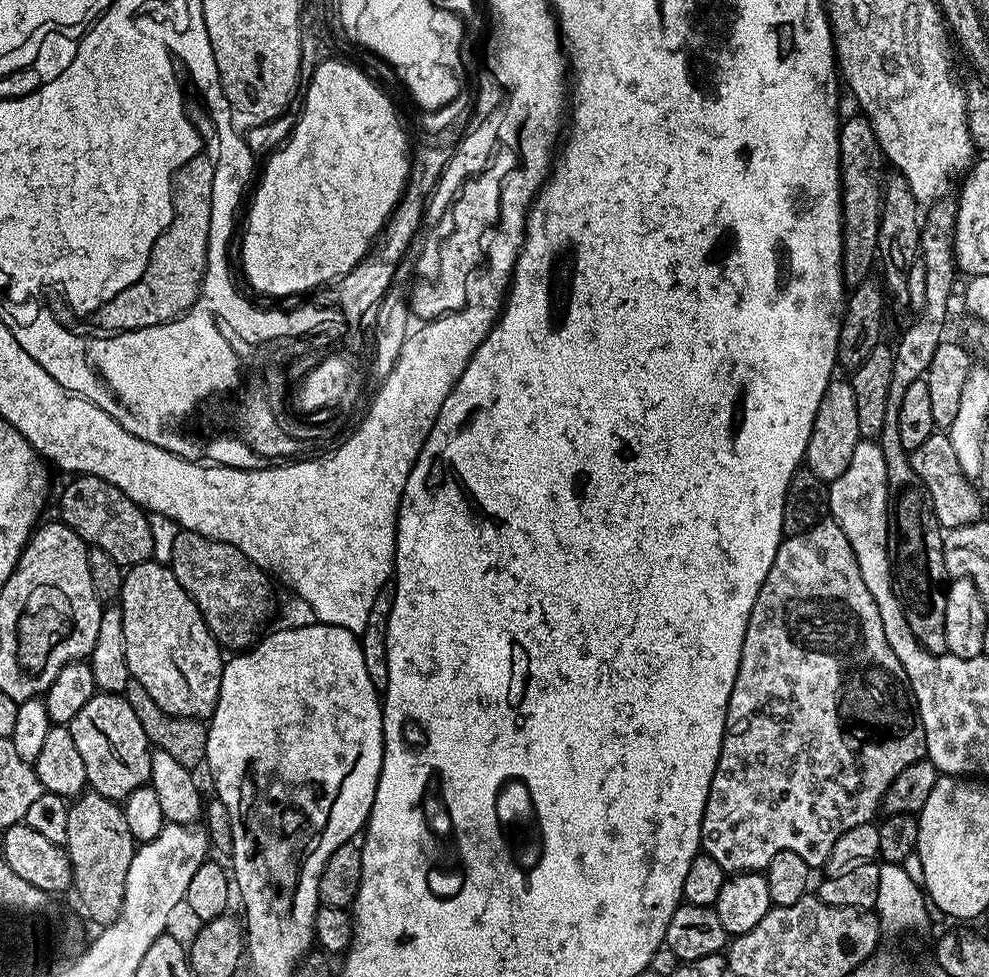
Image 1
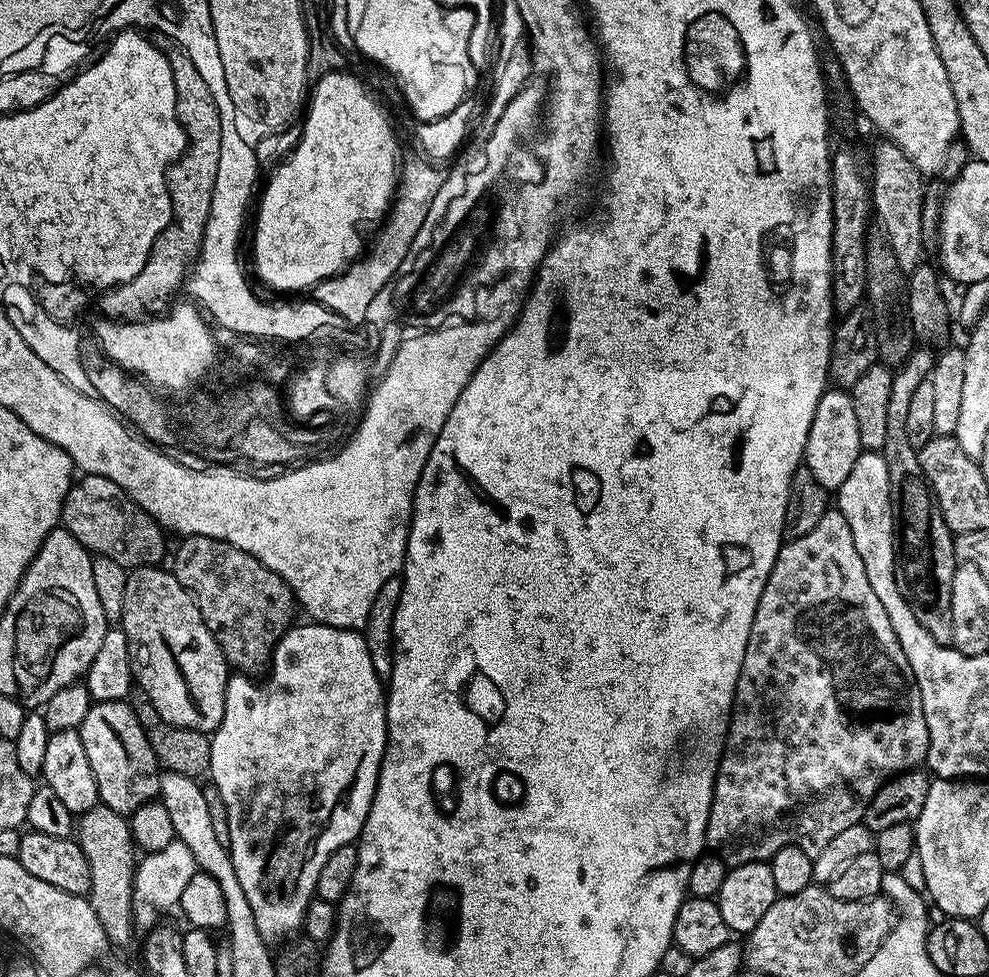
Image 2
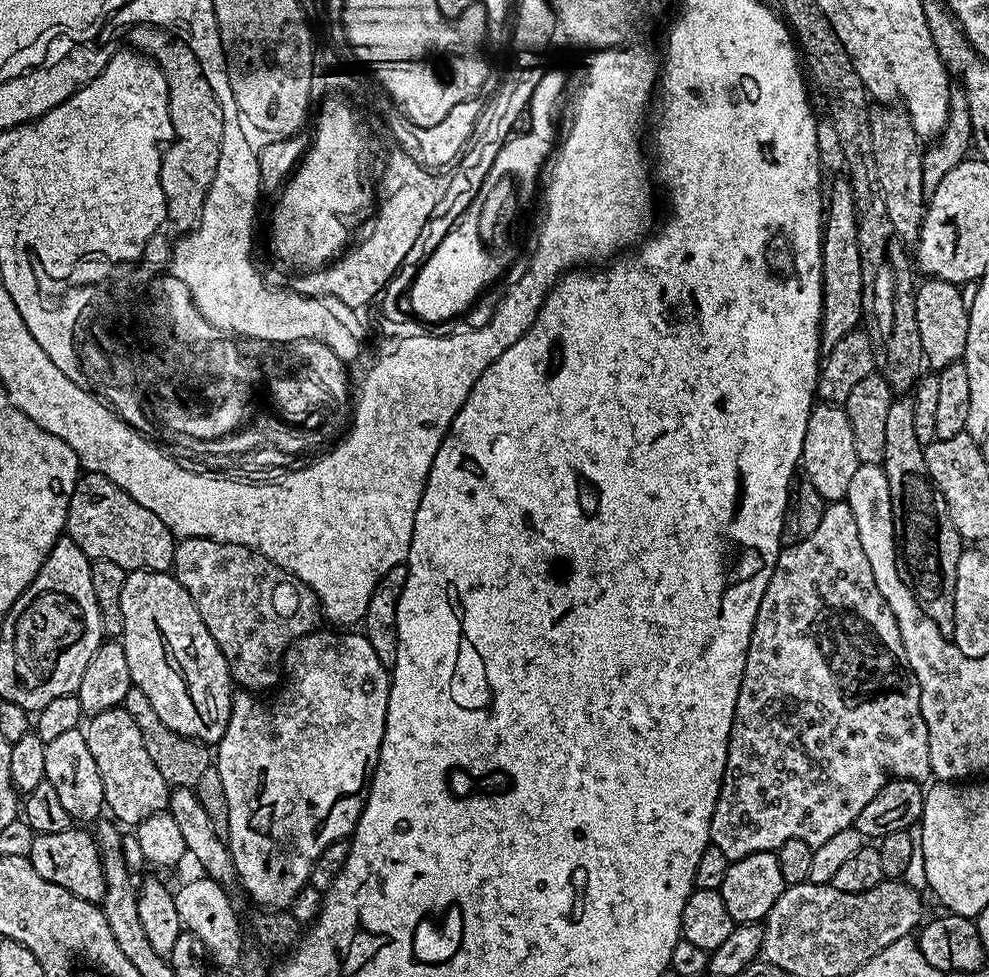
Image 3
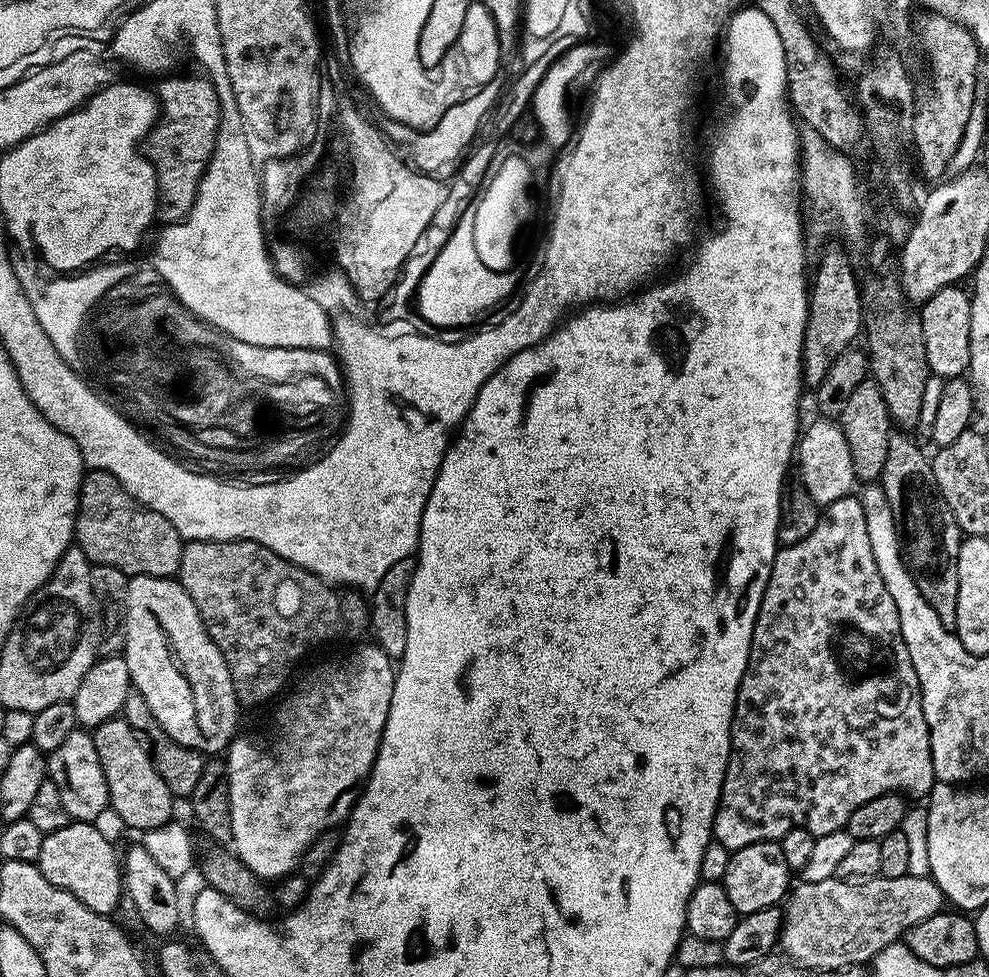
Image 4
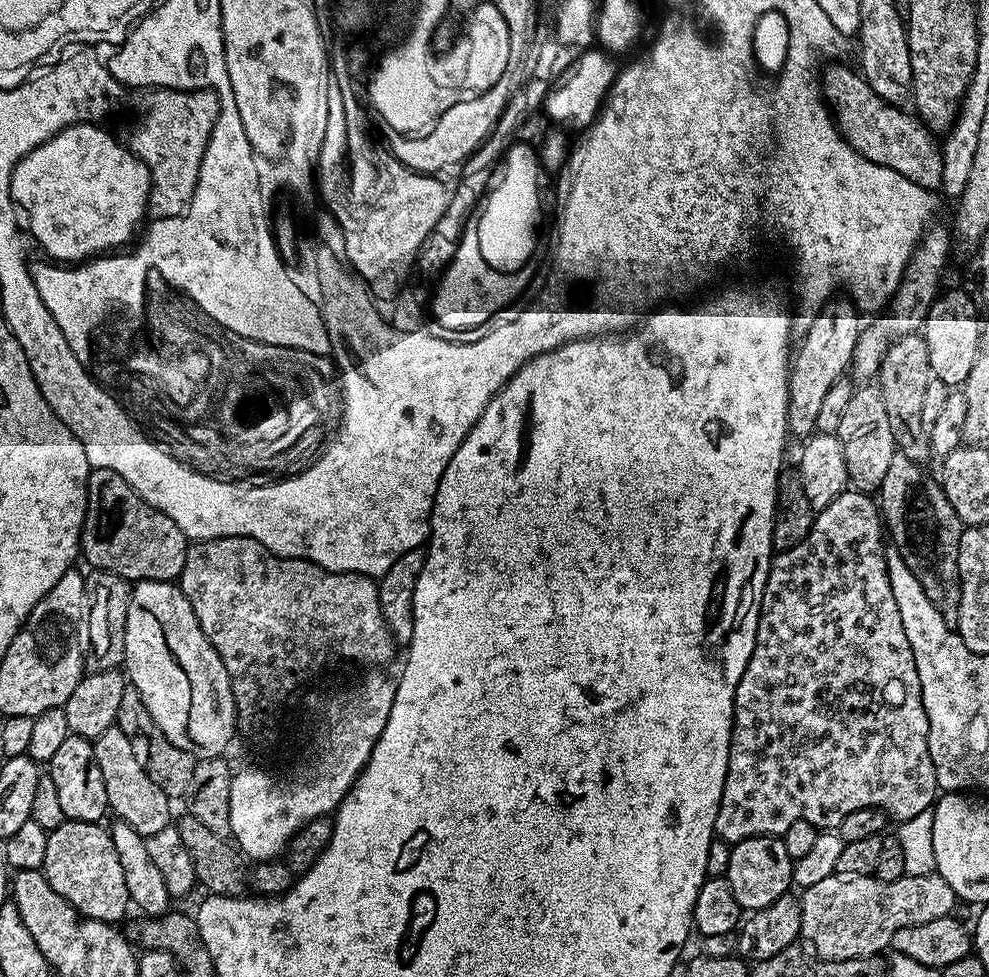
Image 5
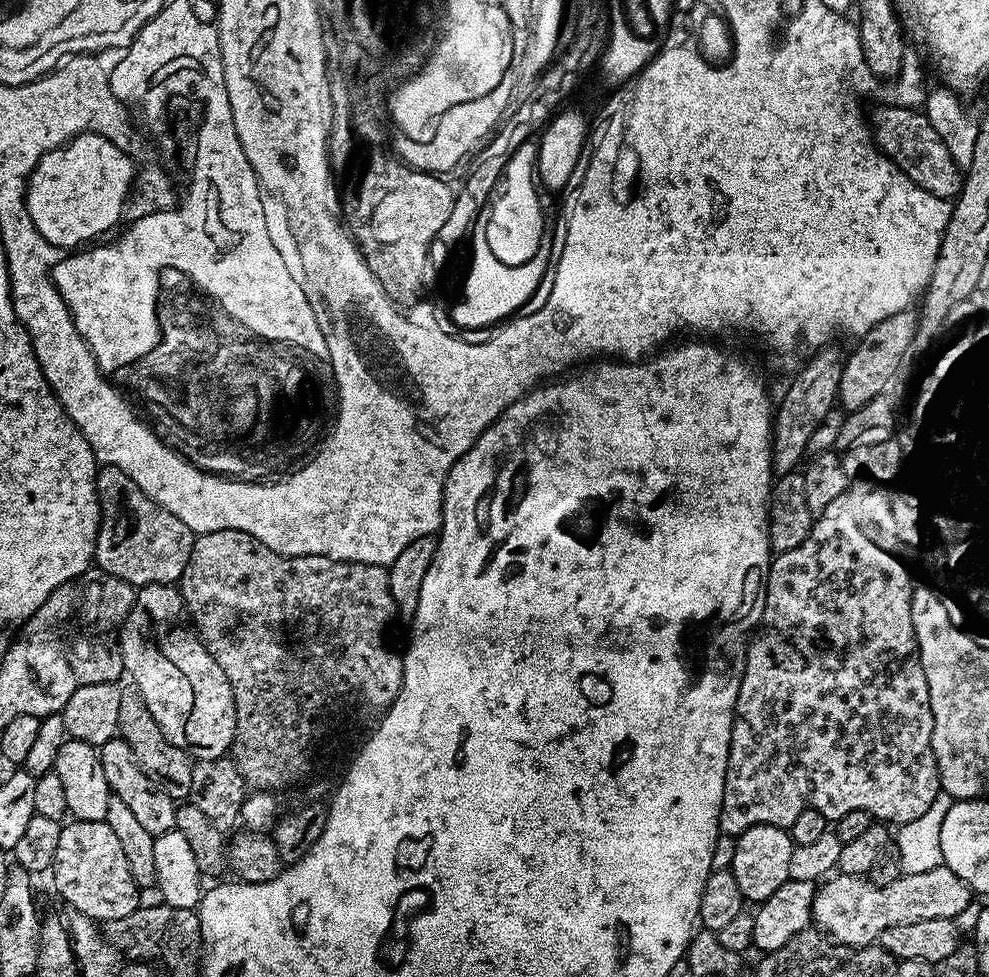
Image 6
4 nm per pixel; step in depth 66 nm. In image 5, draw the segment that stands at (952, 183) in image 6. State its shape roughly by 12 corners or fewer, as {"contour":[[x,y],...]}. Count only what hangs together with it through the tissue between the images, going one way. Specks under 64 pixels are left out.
{"contour":[[855,67],[818,76],[846,143],[929,190],[937,137],[874,94]]}

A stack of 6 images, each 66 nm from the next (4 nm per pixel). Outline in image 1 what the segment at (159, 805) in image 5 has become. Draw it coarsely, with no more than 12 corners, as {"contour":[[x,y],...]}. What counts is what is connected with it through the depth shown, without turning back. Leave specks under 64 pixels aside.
{"contour":[[97,691],[66,726],[87,787],[123,802],[153,747],[121,693]]}

